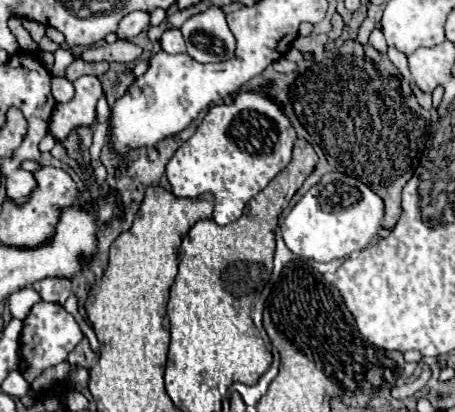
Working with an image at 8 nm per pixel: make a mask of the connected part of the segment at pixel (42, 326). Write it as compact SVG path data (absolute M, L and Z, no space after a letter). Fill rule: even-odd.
M38 301L30 315L24 319L24 327L22 327L22 335L20 335L20 373L22 377L32 385L32 381L36 377L40 377L48 367L54 367L56 363L64 361L68 357L68 353L84 339L82 329L78 327L76 319L62 307L56 303L46 303L46 301Z

